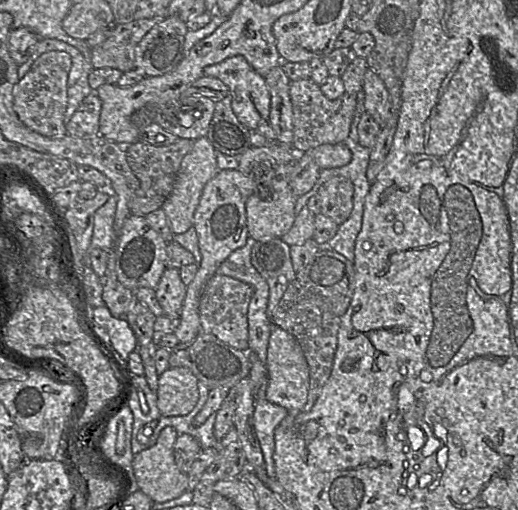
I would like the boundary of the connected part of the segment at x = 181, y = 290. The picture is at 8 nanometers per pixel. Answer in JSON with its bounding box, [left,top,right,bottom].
[155,269,187,318]

